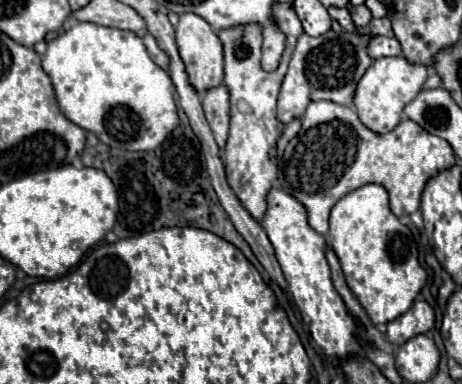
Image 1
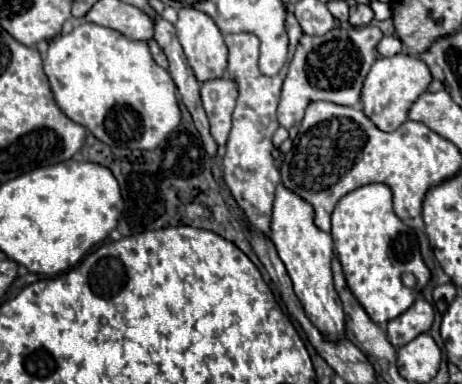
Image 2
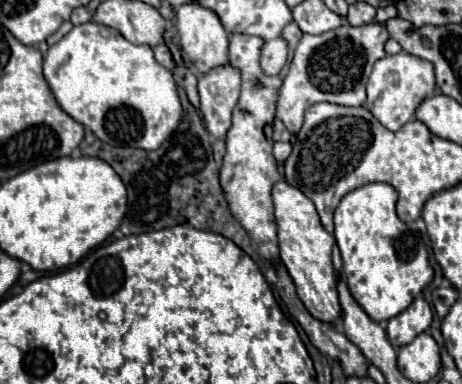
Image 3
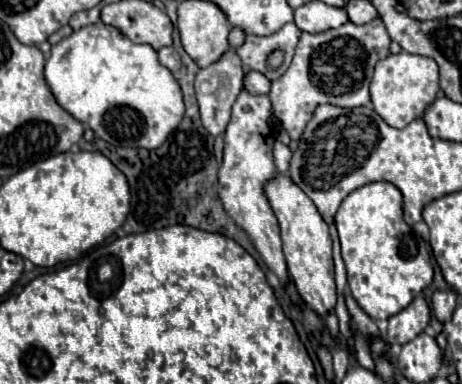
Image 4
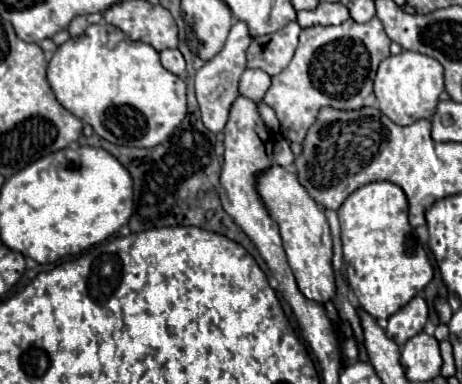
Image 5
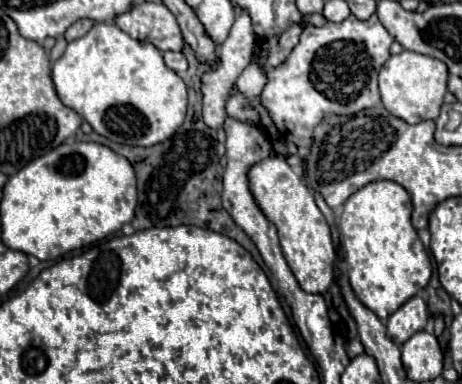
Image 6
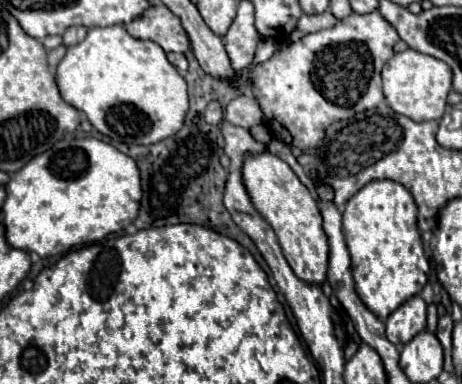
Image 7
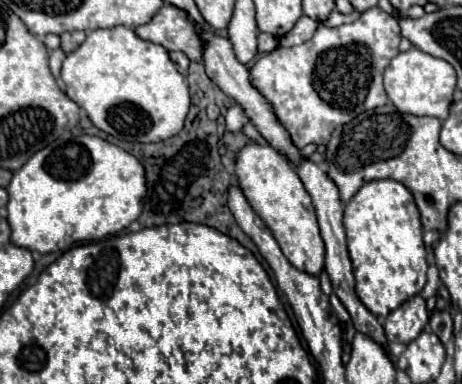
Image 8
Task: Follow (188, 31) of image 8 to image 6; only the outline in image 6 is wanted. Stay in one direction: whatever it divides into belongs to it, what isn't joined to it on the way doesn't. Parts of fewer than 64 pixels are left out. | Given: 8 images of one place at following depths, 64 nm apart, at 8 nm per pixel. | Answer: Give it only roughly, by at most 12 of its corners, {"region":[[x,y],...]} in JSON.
{"region":[[138,2],[114,22],[162,52],[184,48],[162,2]]}

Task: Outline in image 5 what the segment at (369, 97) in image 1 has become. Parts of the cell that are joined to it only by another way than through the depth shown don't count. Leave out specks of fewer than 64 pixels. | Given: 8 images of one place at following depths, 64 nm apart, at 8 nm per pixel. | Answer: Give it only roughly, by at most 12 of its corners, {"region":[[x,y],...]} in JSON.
{"region":[[382,60],[374,92],[396,124],[432,118],[444,92],[438,60]]}

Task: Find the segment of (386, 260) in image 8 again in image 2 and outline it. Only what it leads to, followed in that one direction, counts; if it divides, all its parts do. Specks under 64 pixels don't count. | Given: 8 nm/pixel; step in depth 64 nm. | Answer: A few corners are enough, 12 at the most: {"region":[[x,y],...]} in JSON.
{"region":[[386,184],[340,198],[332,238],[376,324],[430,280]]}

